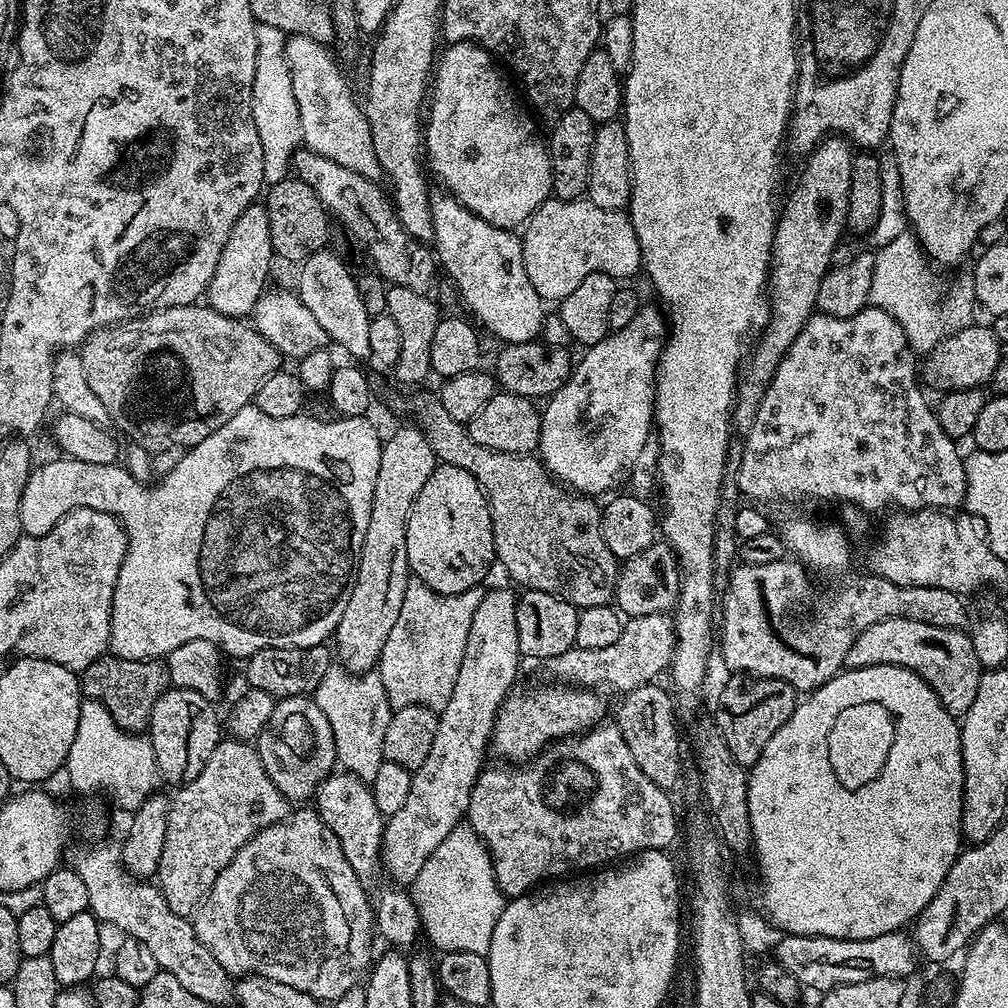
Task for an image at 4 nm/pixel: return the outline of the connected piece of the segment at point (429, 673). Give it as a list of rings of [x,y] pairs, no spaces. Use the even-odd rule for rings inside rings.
[[[412,578],[406,586],[406,598],[402,598],[402,610],[378,665],[378,673],[386,688],[386,696],[393,709],[406,706],[426,706],[440,713],[454,694],[454,682],[458,682],[458,666],[462,666],[462,654],[466,650],[466,637],[474,612],[485,594],[483,587],[471,588],[462,594],[438,594],[426,582]]]

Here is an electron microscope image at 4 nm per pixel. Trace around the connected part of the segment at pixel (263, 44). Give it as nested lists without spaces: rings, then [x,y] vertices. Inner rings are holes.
[[[265,24],[256,25],[258,54],[254,62],[252,87],[252,113],[254,126],[258,126],[258,142],[262,142],[262,166],[265,185],[271,186],[285,179],[292,168],[292,158],[302,144],[302,122],[298,118],[298,102],[294,102],[294,86],[290,83],[290,70],[286,66],[286,33]]]

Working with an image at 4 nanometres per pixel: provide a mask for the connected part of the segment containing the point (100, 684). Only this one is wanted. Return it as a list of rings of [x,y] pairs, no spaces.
[[[111,654],[101,656],[80,676],[83,695],[89,700],[102,702],[118,726],[137,734],[145,731],[148,716],[154,710],[154,702],[158,702],[169,684],[163,663],[155,660],[123,660]]]

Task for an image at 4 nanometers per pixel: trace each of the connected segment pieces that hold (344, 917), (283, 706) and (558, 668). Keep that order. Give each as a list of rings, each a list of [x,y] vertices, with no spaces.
[[[308,806],[297,807],[300,809],[295,809],[287,820],[263,828],[234,854],[196,909],[192,928],[202,946],[233,977],[251,974],[274,978],[274,982],[294,986],[294,990],[302,990],[318,1001],[331,1002],[357,987],[373,963],[372,901],[350,862],[346,862],[334,830],[322,822],[315,810],[304,807]]]
[[[309,695],[286,696],[277,701],[270,721],[257,736],[256,749],[274,786],[292,802],[311,799],[318,785],[332,774],[337,763],[330,722]]]
[[[659,612],[645,616],[633,616],[625,623],[622,635],[611,646],[601,646],[599,650],[586,650],[585,648],[571,648],[566,654],[558,654],[553,660],[547,661],[546,668],[553,672],[557,681],[571,684],[578,688],[605,690],[614,688],[618,694],[634,690],[643,684],[651,684],[657,679],[659,672],[669,671],[674,652],[676,650],[677,626],[671,615]]]

